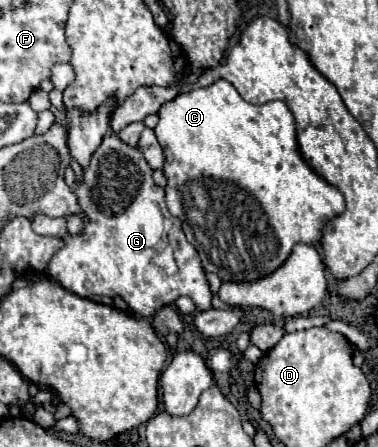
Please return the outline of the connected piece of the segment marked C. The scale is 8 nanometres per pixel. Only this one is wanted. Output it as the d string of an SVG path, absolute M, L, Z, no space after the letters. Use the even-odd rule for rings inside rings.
M218 80L206 88L196 88L164 102L158 118L154 132L166 158L166 204L172 216L182 220L182 230L188 242L196 246L204 272L214 272L222 280L232 282L262 278L288 258L296 242L318 244L324 222L344 210L342 194L302 160L296 144L294 116L280 100L250 104L230 82ZM196 182L202 182L202 188L190 190L190 184Z

